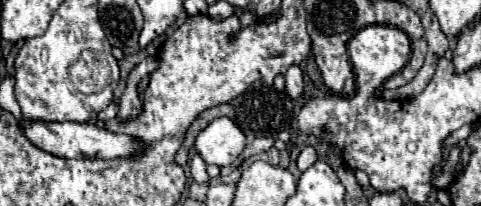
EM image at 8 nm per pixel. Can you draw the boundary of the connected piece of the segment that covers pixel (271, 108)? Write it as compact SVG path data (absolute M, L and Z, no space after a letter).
M272 86L270 88L262 88L262 90L256 90L256 92L244 92L240 94L236 100L228 102L228 104L220 104L216 108L210 108L210 110L204 110L196 120L194 124L190 126L190 130L186 132L186 138L184 138L184 144L180 146L180 150L176 152L174 156L174 162L184 166L188 162L188 154L194 146L194 140L196 136L214 120L214 118L220 118L220 116L226 116L230 120L234 120L242 132L248 136L248 138L258 138L258 136L276 136L280 130L288 130L290 128L290 122L294 118L294 104L292 104L292 98L286 94L286 92L276 92Z

